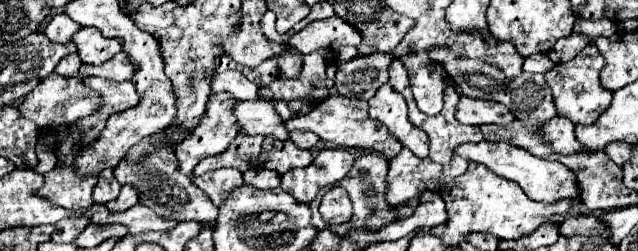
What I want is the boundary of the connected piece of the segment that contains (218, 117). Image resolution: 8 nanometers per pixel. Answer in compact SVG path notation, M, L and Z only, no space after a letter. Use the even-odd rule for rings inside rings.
M212 93L212 101L208 101L208 113L204 113L204 121L200 121L200 125L194 129L194 133L184 139L176 149L176 159L178 159L178 169L184 175L192 175L194 167L210 155L218 155L222 151L228 149L228 145L232 143L232 139L238 135L238 125L236 125L236 117L232 115L232 105L236 103L236 99L232 99L230 93Z

